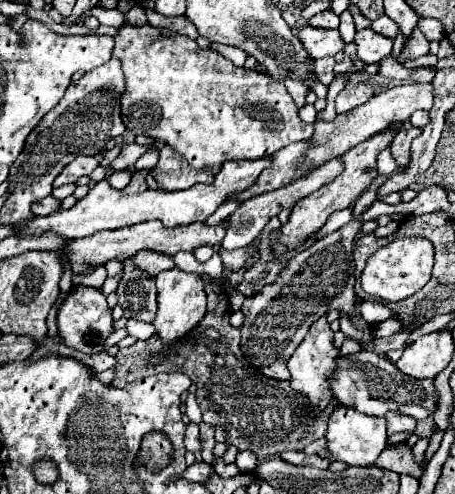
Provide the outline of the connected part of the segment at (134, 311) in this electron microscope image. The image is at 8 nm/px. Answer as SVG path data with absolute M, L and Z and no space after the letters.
M125 261L125 273L119 283L117 297L127 319L153 323L157 311L157 291L153 281L153 277L137 277L133 261Z

